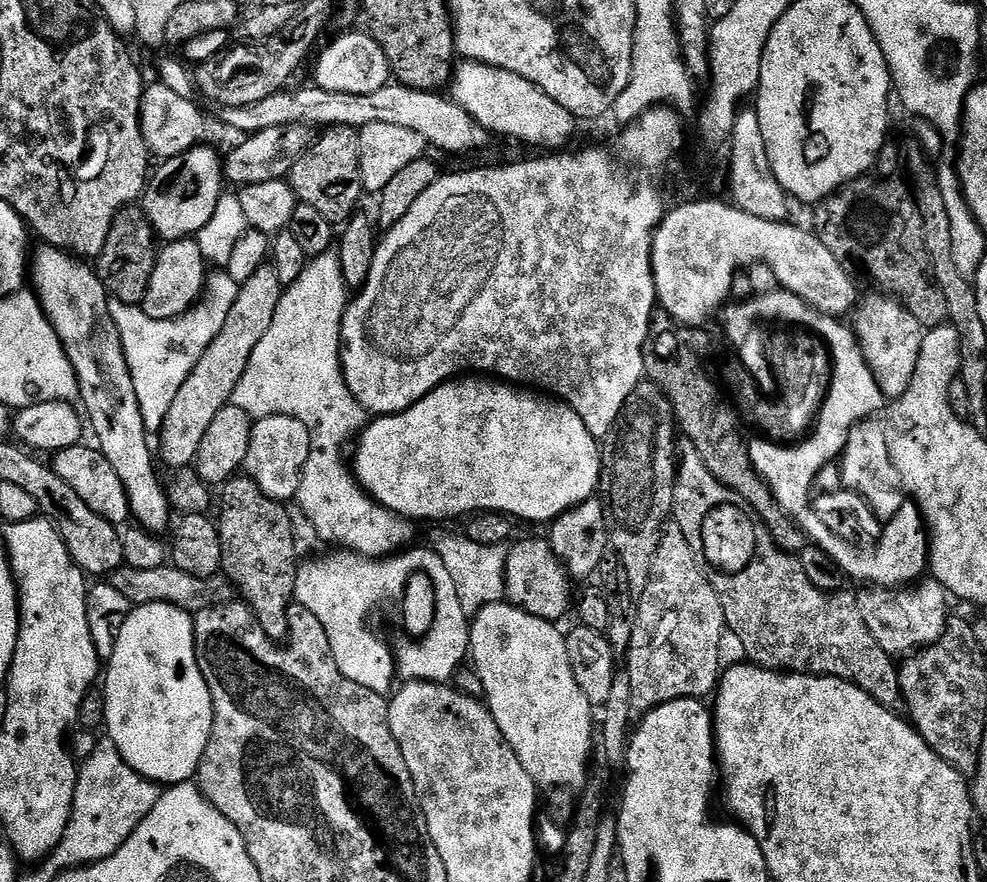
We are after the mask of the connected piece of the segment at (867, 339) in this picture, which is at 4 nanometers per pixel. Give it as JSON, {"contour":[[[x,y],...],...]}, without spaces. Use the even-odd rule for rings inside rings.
{"contour":[[[884,295],[888,296],[868,296],[859,301],[854,312],[854,331],[876,384],[885,397],[895,398],[906,394],[914,378],[925,329],[912,308],[900,305],[901,301],[895,295]]]}

